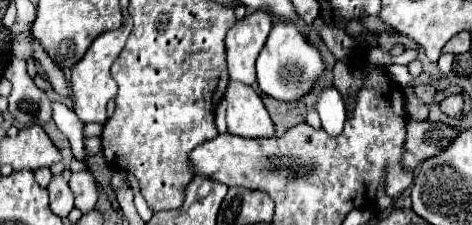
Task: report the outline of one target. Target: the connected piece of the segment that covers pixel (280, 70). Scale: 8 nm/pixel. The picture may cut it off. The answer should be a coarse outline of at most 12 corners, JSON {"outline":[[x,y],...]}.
{"outline":[[292,22],[272,26],[256,62],[260,92],[296,102],[326,62]]}

